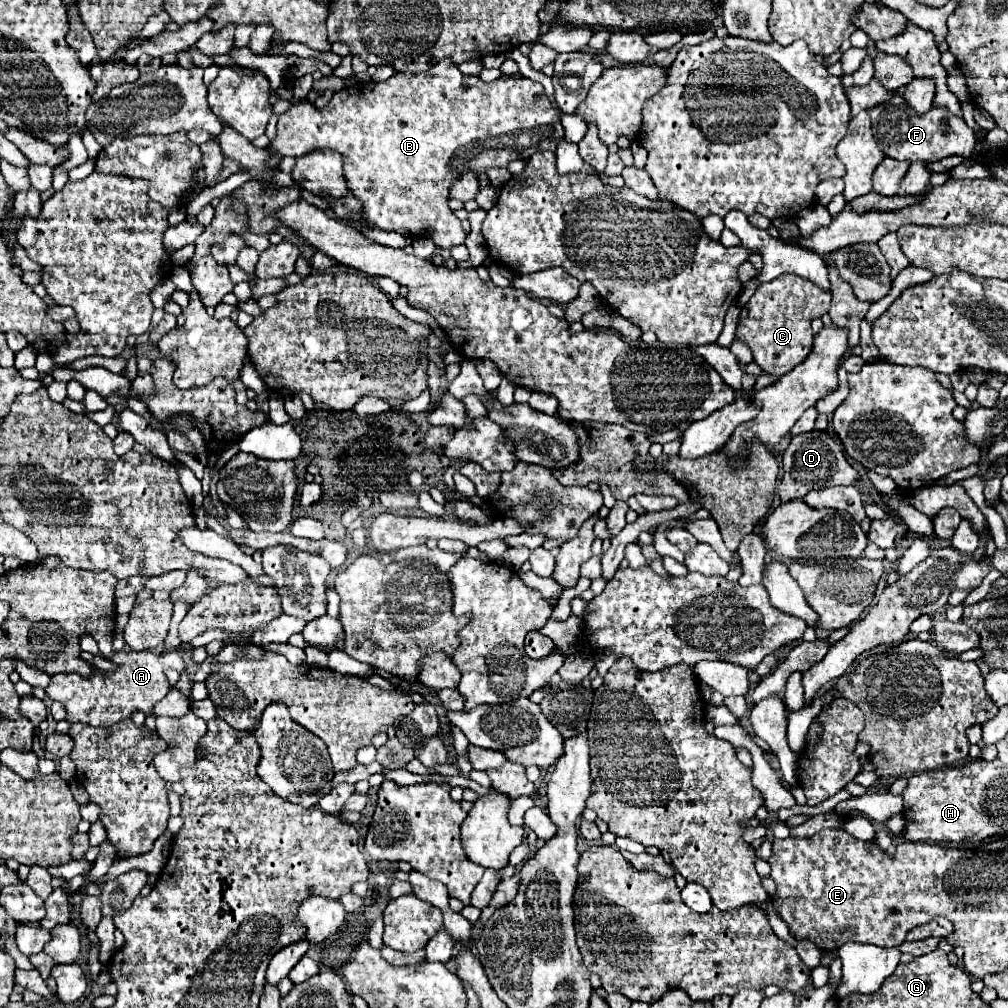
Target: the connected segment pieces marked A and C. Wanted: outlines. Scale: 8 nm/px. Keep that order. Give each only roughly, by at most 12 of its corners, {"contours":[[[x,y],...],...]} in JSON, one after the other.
{"contours":[[[180,648],[120,650],[92,678],[54,674],[44,688],[70,724],[152,716],[184,670]],[[796,274],[756,288],[736,338],[768,374],[812,348],[830,292]]]}

